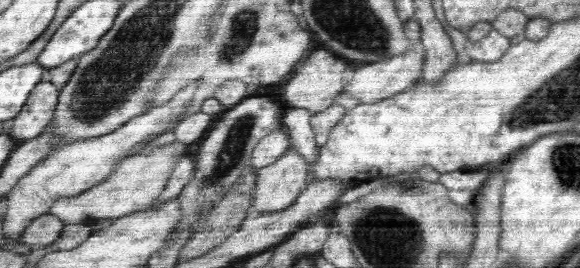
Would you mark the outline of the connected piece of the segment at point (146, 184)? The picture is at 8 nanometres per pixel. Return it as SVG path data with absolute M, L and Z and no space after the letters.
M174 142L174 144L154 148L148 154L140 152L136 156L129 156L116 164L115 172L104 182L100 182L80 194L59 198L50 208L49 214L57 216L66 225L85 223L89 218L115 220L144 211L144 208L151 207L164 191L174 171L176 160L187 154L187 148L186 144Z

